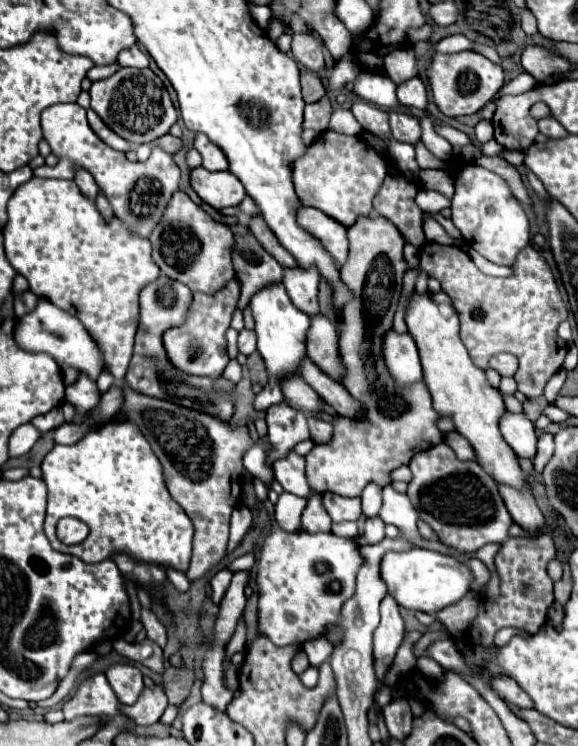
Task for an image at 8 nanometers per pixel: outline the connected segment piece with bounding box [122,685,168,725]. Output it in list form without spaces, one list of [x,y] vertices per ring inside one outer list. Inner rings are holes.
[[[156,685],[154,689],[146,687],[138,703],[122,705],[122,711],[126,711],[126,715],[130,715],[136,721],[136,725],[152,725],[162,717],[166,707],[168,707],[166,693],[160,685]]]

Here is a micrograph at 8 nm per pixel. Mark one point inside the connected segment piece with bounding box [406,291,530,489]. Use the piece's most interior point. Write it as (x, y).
(460, 391)

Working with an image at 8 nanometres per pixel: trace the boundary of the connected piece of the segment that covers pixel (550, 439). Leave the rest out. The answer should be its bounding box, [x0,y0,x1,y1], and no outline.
[534,433,554,471]

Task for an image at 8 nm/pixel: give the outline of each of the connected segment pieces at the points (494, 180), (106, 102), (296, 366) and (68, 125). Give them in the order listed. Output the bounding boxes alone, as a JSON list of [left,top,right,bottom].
[[448,155,530,265],[90,67,178,143],[250,283,310,411],[34,103,180,239]]

